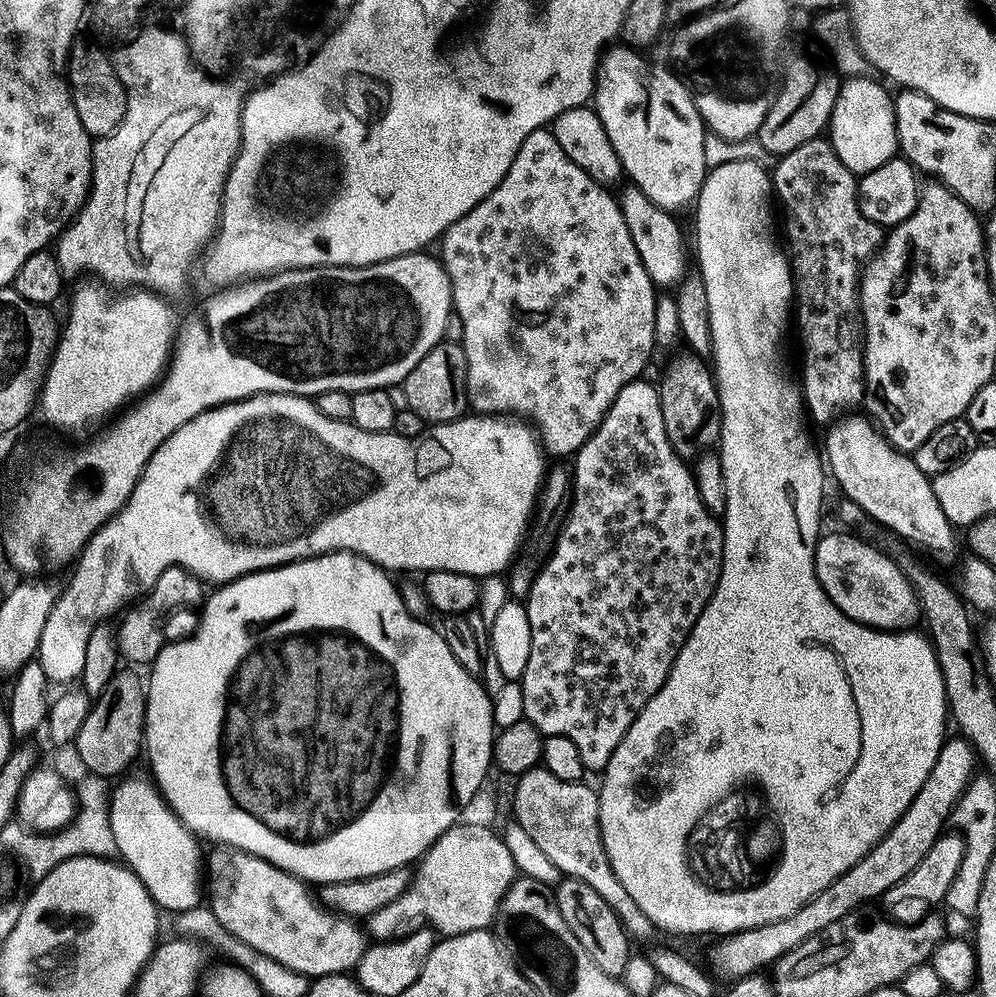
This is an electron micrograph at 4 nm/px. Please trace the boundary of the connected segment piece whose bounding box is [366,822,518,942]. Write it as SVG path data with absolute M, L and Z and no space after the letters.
M457 822L445 830L415 865L407 890L390 906L382 906L382 910L367 917L367 935L383 942L407 936L425 925L441 937L487 929L496 919L496 907L518 875L503 835L492 830L487 824L469 822Z

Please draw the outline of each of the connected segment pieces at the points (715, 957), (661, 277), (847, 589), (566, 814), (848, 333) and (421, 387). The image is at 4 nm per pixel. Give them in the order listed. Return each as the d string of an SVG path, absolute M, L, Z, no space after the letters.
M963 738L945 739L936 759L936 764L930 770L922 790L914 794L914 802L894 822L894 826L874 845L850 870L846 870L826 890L822 890L806 906L802 906L790 918L782 918L778 922L750 926L745 932L725 935L712 948L712 962L724 976L741 978L759 973L768 964L775 965L790 950L802 946L812 936L817 936L822 930L834 926L838 918L846 918L857 911L859 904L868 904L871 900L879 901L891 888L926 854L930 854L930 846L945 831L949 823L952 809L963 796L978 772L978 757L972 745Z
M628 186L624 193L619 193L618 203L624 221L628 223L630 238L634 238L634 246L642 258L646 272L650 274L653 284L668 290L671 286L679 285L686 275L684 269L684 236L678 225L672 221L673 213L657 206L639 188Z
M851 531L832 532L821 535L815 541L816 577L824 593L842 614L869 628L881 630L908 630L912 624L914 593L912 583L904 577L899 563L879 552L872 544L851 536Z
M543 766L529 768L515 782L516 789L512 792L515 823L530 834L560 874L580 879L593 887L609 904L633 941L650 939L654 925L646 914L642 914L638 902L626 894L622 882L608 862L600 829L600 797L597 789L593 785L591 788L588 782L554 778L554 774Z
M817 138L806 142L798 146L798 150L779 157L775 164L776 172L774 168L770 179L775 199L780 199L784 207L783 239L790 253L794 277L794 324L800 327L800 348L804 351L804 369L799 376L804 406L811 419L813 416L818 423L828 426L843 417L846 410L855 409L852 407L866 396L860 281L862 269L876 255L886 232L881 225L870 222L862 214L856 201L857 177L842 166L827 139Z
M451 338L434 345L410 370L410 374L402 382L404 396L408 404L424 420L429 420L433 426L448 424L452 420L459 420L469 411L468 403L468 367L466 366L466 354L463 343L456 344Z

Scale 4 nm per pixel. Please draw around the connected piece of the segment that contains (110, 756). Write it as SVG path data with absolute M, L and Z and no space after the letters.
M122 672L116 675L103 690L98 702L91 705L89 712L84 717L82 726L73 740L73 749L76 748L75 755L84 769L89 773L99 777L110 778L116 774L121 775L130 762L135 758L139 748L141 751L144 735L145 710L147 708L147 699L142 693L142 686L132 672Z

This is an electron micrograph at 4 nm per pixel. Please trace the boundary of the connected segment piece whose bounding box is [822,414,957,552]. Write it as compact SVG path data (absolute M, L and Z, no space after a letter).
M848 414L837 419L827 429L829 432L828 437L824 440L824 448L822 444L827 471L830 473L831 479L833 476L837 486L844 491L843 499L853 500L864 511L864 515L869 521L877 520L882 527L897 532L902 539L909 540L910 543L917 544L920 548L929 548L932 552L954 551L957 529L946 518L932 489L932 480L926 474L922 474L922 470L918 470L918 466L913 462L909 453L899 452L873 421L871 424L864 416L852 415L856 414Z

